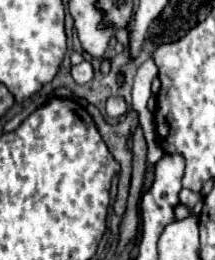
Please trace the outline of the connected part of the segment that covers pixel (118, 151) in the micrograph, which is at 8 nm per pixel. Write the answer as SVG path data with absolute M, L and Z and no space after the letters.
M87 106L87 112L95 120L95 126L99 128L101 136L105 138L107 148L111 150L115 160L121 164L119 192L117 192L115 204L113 204L113 210L115 210L117 216L123 216L127 194L129 194L129 180L131 180L131 150L129 150L129 141L131 136L133 136L133 132L139 126L139 114L135 110L131 110L131 112L127 112L127 118L123 122L111 126L111 124L107 124L103 120L101 112L95 106Z

